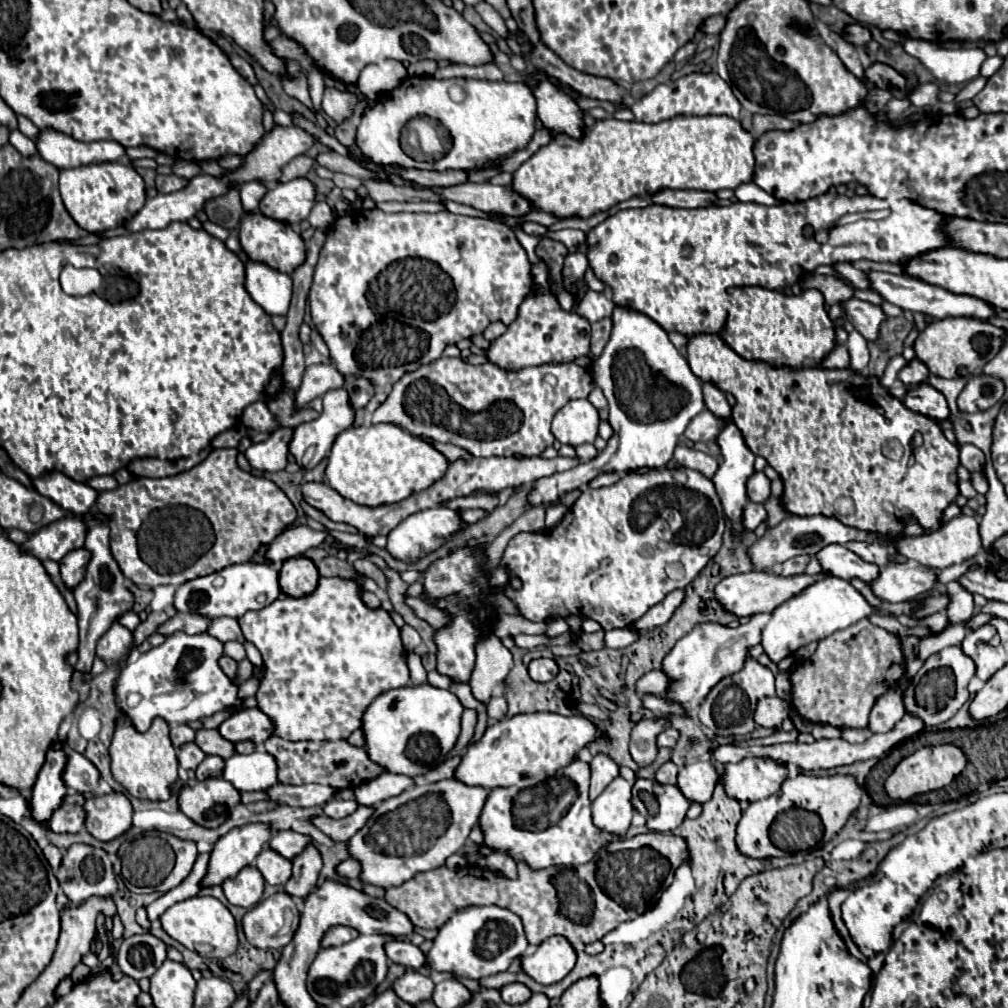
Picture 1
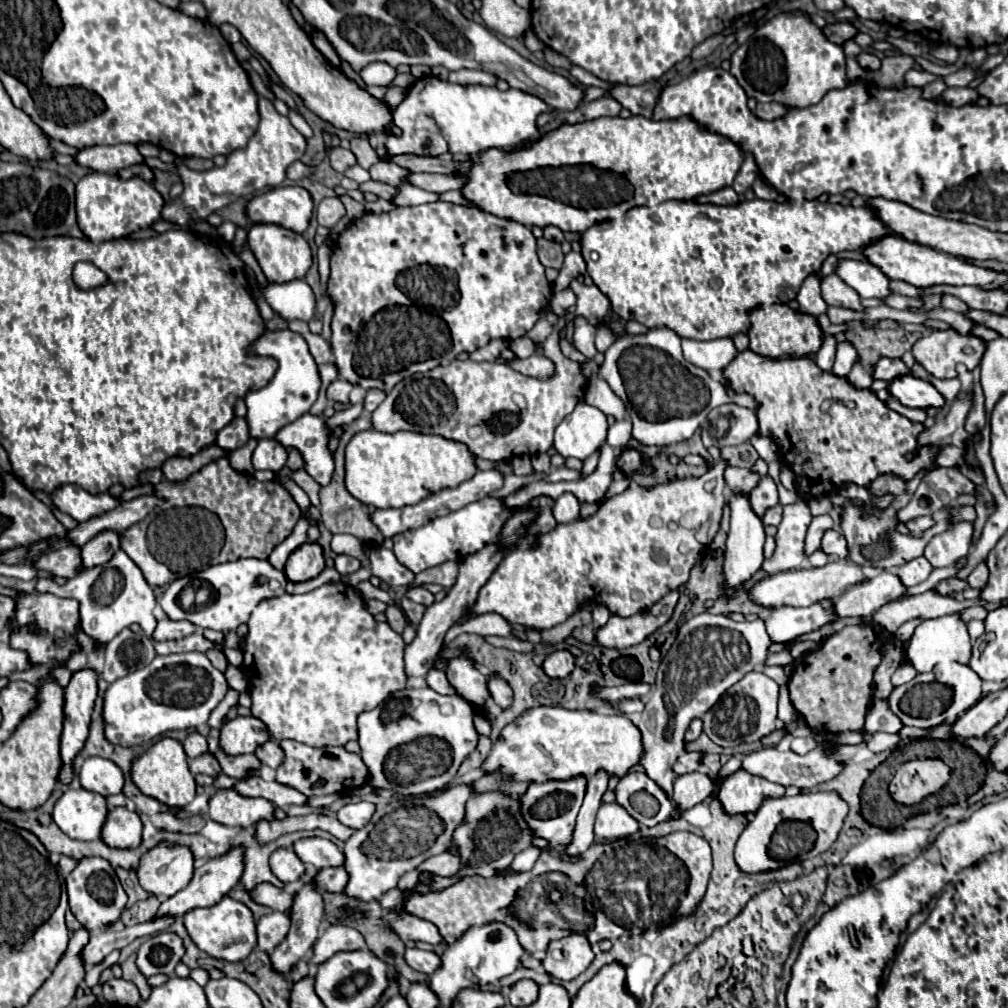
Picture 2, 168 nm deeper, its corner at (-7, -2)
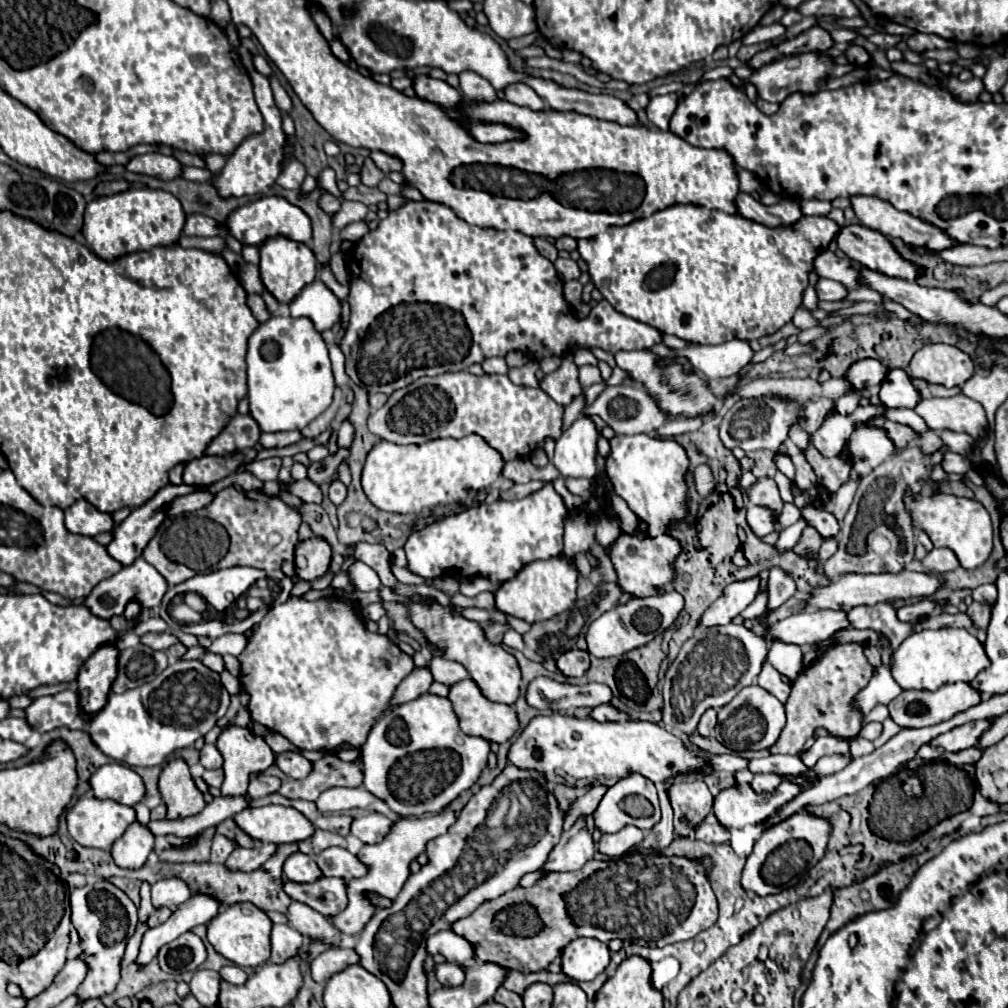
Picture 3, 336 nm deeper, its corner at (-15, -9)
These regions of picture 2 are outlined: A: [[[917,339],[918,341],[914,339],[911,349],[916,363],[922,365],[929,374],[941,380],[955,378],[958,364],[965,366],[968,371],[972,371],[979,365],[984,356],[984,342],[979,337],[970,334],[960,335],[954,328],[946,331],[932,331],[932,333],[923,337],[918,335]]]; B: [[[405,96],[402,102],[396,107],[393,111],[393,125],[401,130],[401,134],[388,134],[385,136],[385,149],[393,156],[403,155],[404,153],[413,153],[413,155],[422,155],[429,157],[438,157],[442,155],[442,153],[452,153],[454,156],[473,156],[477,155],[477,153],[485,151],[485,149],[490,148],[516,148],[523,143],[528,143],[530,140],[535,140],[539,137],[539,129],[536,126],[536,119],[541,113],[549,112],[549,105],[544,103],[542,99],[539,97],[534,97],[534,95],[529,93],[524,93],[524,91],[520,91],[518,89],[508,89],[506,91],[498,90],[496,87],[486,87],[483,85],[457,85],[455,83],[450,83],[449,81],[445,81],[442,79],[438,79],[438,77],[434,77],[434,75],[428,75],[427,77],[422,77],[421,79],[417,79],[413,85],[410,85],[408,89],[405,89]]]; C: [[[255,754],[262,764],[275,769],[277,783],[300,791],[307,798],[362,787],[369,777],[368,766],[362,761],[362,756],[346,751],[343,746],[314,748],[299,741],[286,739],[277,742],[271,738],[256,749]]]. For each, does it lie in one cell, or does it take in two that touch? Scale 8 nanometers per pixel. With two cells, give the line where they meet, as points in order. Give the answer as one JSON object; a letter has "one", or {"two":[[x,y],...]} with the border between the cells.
{"A":"one","B":"one","C":{"two":[[279,742],[284,759],[277,769]]}}

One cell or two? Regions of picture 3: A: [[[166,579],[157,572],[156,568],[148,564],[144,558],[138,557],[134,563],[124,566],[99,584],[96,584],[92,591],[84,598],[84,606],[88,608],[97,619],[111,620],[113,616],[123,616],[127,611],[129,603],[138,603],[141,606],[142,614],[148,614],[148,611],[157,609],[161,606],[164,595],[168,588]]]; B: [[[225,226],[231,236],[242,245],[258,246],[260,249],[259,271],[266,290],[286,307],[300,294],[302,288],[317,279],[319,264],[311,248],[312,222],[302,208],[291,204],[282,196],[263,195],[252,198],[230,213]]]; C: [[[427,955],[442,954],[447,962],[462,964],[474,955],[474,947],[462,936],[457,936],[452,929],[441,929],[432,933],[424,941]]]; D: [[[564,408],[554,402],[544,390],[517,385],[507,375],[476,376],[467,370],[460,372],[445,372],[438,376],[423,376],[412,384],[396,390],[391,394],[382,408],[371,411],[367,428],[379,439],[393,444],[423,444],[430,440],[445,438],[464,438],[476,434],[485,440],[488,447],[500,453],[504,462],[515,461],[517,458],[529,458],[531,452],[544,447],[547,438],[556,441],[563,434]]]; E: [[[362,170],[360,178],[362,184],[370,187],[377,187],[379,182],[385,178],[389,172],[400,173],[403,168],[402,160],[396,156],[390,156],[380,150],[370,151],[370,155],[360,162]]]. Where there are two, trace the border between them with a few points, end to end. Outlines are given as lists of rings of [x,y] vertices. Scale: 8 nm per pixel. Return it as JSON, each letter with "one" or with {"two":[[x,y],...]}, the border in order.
{"A":"one","B":{"two":[[309,244],[295,241],[286,235],[273,235],[268,237],[259,247]]},"C":"one","D":"one","E":{"two":[[370,155],[369,157],[385,175]]}}

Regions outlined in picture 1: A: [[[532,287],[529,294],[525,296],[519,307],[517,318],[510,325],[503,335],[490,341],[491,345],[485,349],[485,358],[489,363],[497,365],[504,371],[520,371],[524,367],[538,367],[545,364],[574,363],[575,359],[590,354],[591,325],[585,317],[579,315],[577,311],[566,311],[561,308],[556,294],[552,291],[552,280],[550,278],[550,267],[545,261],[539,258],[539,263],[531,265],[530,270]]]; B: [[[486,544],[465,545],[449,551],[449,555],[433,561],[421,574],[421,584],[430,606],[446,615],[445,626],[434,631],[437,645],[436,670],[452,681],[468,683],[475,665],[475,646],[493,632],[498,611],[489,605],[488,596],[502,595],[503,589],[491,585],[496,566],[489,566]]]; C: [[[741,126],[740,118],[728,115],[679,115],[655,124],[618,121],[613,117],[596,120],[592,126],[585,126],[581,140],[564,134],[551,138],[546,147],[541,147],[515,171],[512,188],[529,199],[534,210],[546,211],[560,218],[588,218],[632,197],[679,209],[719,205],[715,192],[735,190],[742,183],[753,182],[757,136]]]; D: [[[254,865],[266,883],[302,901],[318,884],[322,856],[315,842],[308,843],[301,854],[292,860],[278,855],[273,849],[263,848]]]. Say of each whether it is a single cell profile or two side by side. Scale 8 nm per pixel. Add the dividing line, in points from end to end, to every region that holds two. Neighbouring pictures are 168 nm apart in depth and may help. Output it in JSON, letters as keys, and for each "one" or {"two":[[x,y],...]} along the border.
{"A":"one","B":"one","C":{"two":[[714,192],[696,189],[661,188],[650,199]]},"D":{"two":[[292,860],[290,877],[284,883],[283,888]]}}

